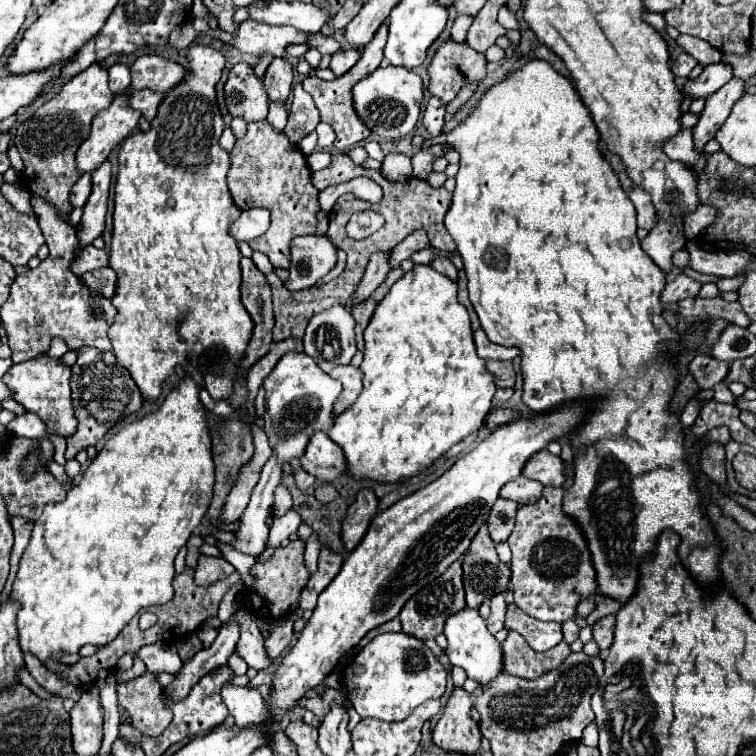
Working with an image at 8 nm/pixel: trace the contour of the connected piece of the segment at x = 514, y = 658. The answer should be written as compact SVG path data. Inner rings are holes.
M509 632L509 636L503 642L503 656L507 660L505 672L525 680L535 680L545 672L557 668L571 653L570 645L561 641L545 654L539 654L533 648L523 648L523 638L515 638L513 632Z

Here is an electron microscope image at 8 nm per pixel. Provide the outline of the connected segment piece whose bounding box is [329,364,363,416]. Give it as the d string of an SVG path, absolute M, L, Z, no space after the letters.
M347 364L347 366L337 366L337 368L333 368L329 374L331 374L333 378L337 378L337 380L343 382L343 394L339 396L339 402L335 404L335 410L333 410L333 414L339 416L343 410L347 410L347 408L359 398L363 374L361 374L359 368L355 368L355 366L351 366L351 364Z

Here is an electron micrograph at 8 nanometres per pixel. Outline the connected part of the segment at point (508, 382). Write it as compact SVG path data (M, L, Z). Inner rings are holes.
M491 360L491 362L487 362L487 368L489 368L489 372L495 374L495 384L499 388L515 386L515 370L513 370L511 360Z

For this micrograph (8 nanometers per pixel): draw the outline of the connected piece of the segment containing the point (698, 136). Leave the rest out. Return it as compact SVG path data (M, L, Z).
M733 78L723 88L719 88L715 94L707 98L705 110L701 112L699 122L693 128L695 146L697 150L703 150L703 146L717 134L717 130L727 120L733 104L745 94L745 80Z

